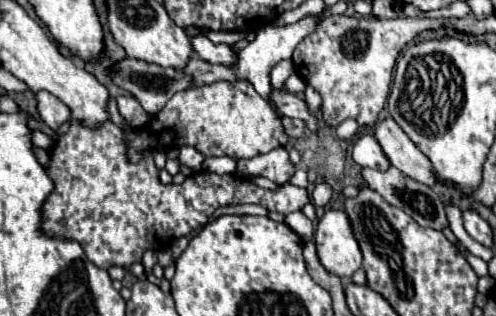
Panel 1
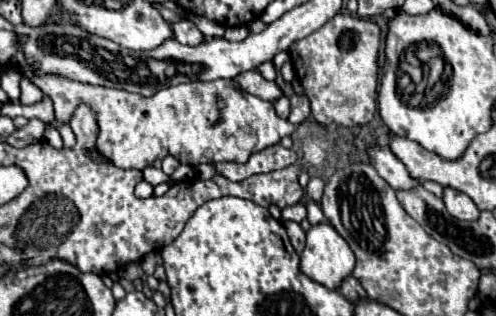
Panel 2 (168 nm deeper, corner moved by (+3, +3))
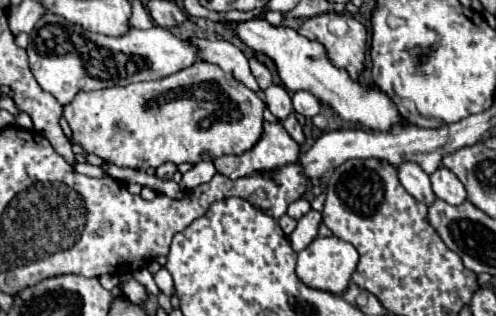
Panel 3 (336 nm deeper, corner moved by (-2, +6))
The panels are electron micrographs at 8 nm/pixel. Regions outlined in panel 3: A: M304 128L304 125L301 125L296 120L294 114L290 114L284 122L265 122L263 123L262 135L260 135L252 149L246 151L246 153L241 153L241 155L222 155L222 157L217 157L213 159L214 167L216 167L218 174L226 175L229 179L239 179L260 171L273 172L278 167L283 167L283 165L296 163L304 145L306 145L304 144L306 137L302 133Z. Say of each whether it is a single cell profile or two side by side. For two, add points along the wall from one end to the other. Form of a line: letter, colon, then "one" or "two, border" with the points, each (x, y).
A: two, border (283, 122), (282, 126), (285, 131), (302, 147)

